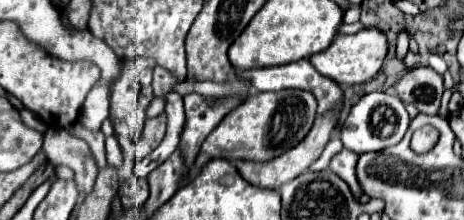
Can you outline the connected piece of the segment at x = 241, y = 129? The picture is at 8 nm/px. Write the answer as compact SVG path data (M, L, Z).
M284 89L274 93L272 91L254 93L246 101L242 101L236 109L232 109L220 121L220 125L206 137L196 157L194 171L200 171L208 161L216 157L250 159L250 161L274 159L306 137L306 133L314 123L314 115L316 115L316 99L308 91Z

